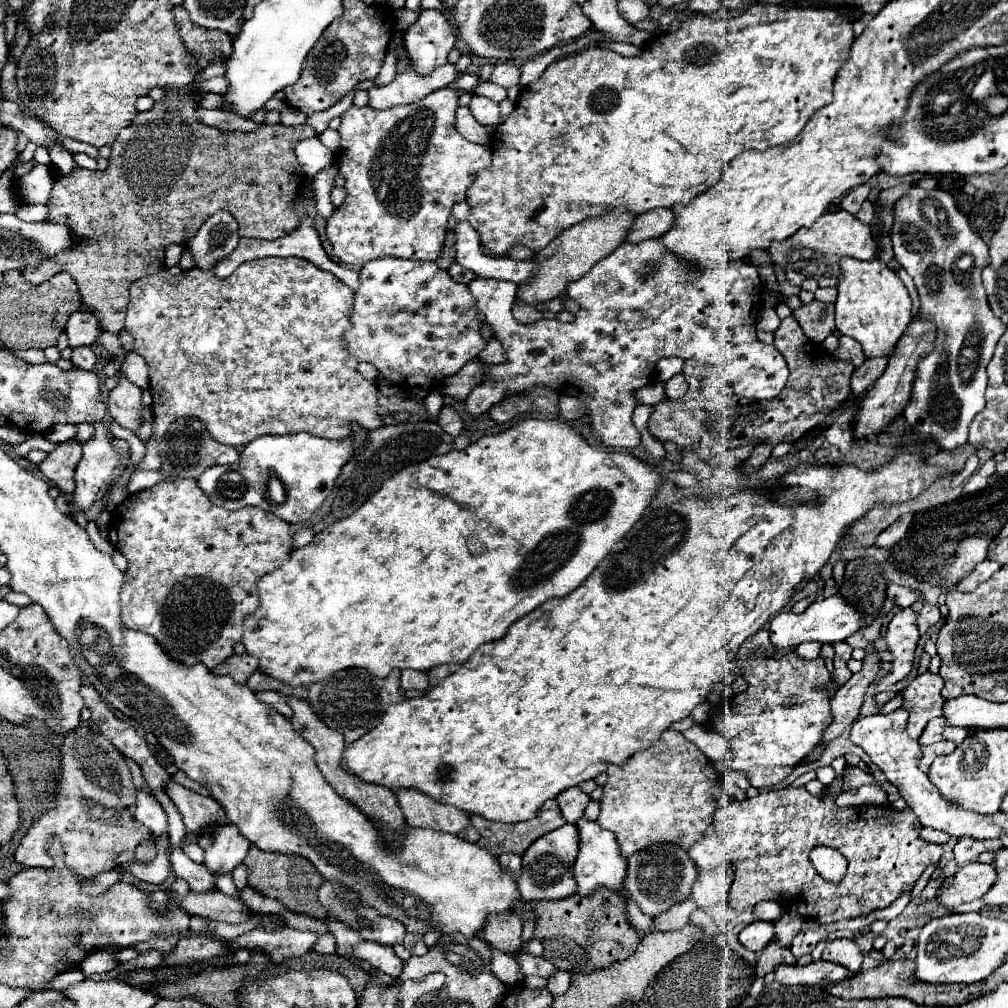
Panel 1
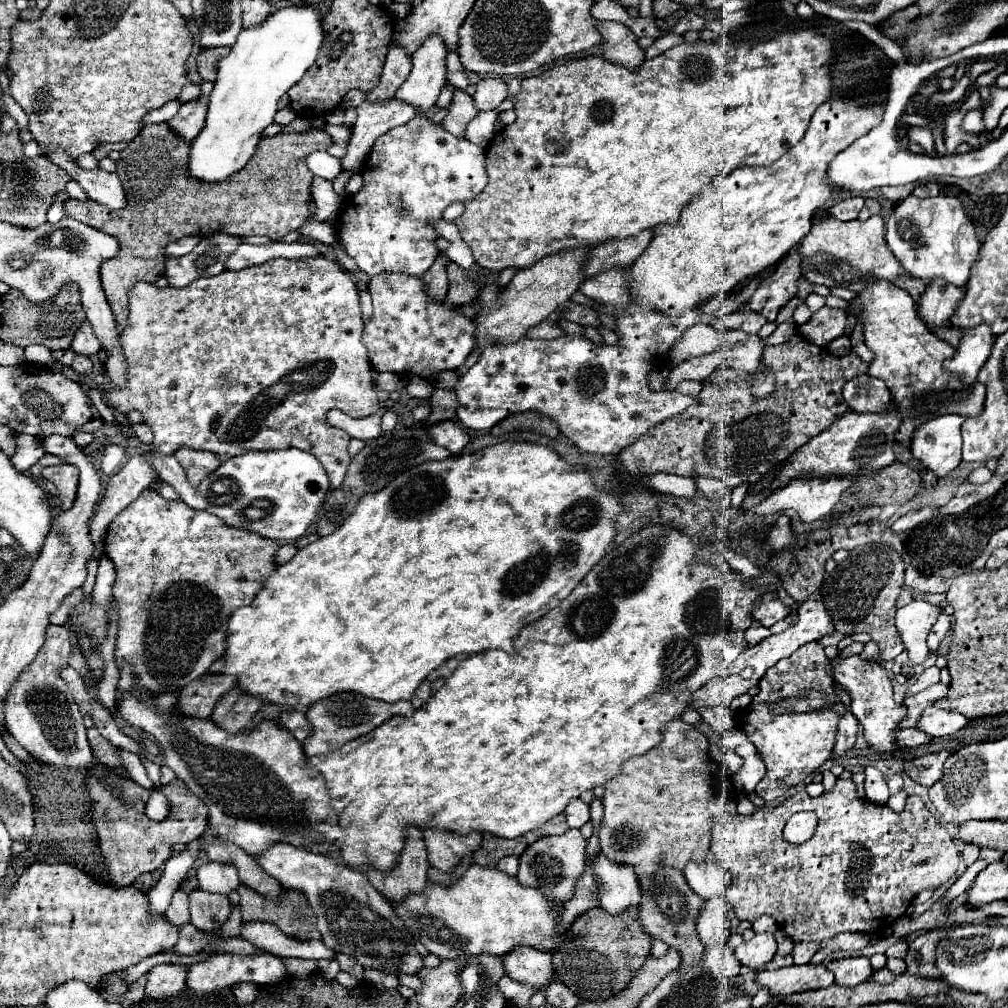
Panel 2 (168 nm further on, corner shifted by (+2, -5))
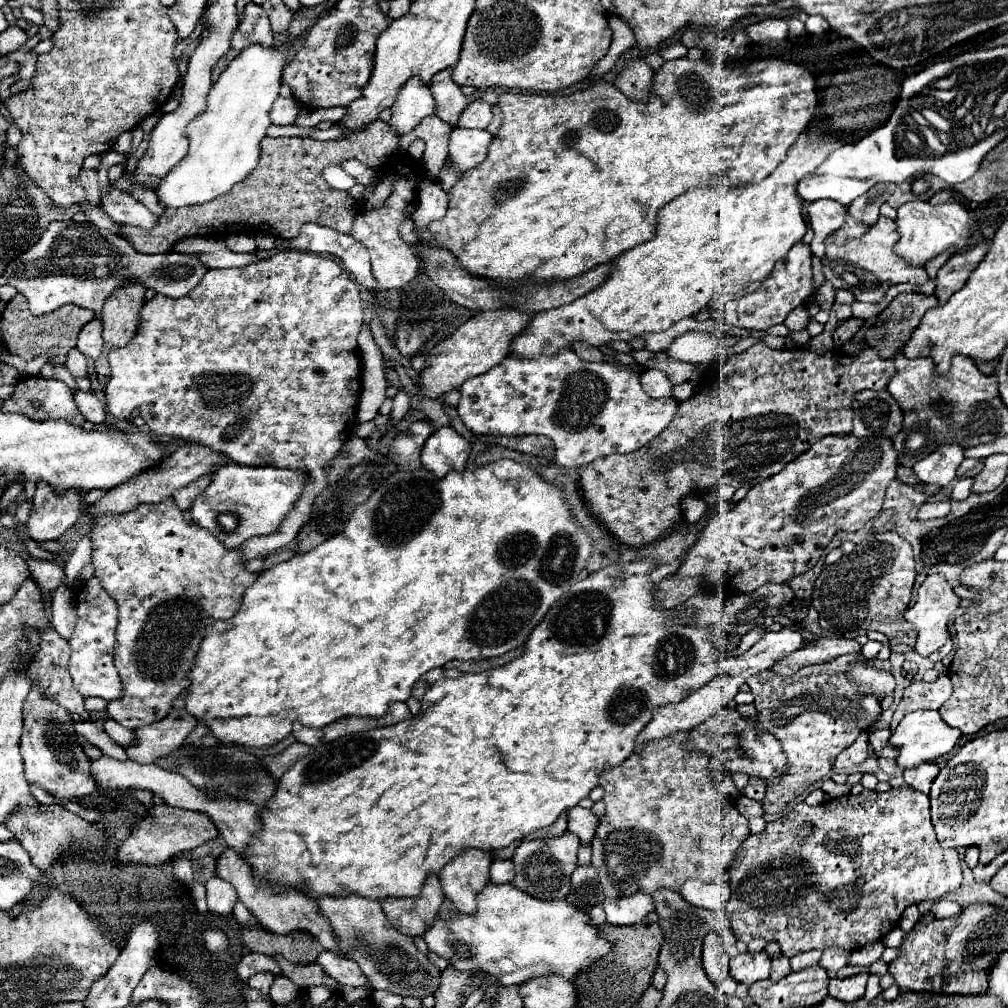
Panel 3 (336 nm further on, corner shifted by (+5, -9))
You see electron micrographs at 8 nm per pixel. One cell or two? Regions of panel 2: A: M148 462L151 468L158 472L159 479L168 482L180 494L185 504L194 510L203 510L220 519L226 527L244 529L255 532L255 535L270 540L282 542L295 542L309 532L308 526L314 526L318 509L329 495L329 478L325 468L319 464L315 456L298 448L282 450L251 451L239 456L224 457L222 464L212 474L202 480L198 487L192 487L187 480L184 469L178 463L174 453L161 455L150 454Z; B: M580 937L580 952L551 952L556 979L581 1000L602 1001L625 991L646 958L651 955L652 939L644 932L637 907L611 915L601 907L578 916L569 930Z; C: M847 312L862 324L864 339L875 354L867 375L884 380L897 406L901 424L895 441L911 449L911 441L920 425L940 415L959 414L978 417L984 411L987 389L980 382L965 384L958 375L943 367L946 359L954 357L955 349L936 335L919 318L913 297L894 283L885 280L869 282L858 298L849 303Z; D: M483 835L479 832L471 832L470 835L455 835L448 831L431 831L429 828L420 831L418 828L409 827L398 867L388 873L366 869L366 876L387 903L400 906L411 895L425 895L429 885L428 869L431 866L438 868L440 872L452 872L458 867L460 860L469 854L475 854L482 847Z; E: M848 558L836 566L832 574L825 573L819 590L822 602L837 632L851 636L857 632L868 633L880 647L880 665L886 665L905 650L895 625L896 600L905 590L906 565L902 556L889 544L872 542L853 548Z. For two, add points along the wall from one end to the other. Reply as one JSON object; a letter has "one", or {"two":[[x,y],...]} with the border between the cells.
{"A":"one","B":"one","C":"one","D":{"two":[[423,831],[423,842],[428,862],[431,865]]},"E":"one"}

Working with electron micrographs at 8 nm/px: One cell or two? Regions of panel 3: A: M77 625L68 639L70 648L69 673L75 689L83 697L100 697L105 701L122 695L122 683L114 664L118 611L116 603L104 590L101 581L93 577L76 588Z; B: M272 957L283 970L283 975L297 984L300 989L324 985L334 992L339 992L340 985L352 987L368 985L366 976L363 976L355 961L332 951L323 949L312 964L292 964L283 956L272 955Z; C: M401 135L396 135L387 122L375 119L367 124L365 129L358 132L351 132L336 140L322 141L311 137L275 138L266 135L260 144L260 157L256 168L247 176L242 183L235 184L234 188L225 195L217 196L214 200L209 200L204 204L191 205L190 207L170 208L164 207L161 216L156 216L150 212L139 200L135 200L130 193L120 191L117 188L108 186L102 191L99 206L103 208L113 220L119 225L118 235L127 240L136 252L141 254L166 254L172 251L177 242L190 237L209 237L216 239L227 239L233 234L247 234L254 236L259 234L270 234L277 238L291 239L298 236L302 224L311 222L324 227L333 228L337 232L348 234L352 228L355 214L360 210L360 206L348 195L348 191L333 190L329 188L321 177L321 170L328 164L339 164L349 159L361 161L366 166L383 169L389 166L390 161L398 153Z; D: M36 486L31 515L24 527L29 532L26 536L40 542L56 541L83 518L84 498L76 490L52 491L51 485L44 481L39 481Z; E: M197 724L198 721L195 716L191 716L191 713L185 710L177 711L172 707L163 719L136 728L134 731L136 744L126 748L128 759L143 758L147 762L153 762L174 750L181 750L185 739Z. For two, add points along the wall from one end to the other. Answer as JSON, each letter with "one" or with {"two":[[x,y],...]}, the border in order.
{"A":"one","B":{"two":[[313,963],[317,964],[340,984]]},"C":{"two":[[158,217],[157,222],[149,230],[133,226],[130,223],[121,223],[119,225]]},"D":"one","E":"one"}

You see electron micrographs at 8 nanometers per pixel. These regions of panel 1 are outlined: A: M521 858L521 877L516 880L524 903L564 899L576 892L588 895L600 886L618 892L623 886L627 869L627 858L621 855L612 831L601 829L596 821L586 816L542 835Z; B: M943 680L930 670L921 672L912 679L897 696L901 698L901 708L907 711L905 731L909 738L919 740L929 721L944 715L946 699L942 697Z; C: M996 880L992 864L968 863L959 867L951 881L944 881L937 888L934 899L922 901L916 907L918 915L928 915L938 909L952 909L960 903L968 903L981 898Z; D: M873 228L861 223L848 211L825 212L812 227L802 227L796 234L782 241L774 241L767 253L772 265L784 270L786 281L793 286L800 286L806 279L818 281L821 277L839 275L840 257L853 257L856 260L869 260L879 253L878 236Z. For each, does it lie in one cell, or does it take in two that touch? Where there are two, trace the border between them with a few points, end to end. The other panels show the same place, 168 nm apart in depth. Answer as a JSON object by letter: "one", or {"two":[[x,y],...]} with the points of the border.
{"A":{"two":[[573,824],[578,836],[576,857],[572,863],[572,873],[577,891]]},"B":"one","C":"one","D":"one"}

